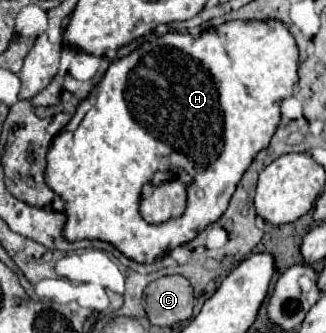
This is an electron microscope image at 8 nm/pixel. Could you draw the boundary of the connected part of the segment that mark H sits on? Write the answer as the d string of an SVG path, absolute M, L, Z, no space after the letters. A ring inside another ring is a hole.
M227 21L227 23L219 25L219 27L203 31L199 37L193 37L189 33L185 33L185 35L183 33L167 33L167 35L159 37L157 41L145 41L139 49L135 49L127 57L111 63L105 77L97 83L97 87L89 93L89 97L77 107L73 119L53 139L51 147L49 147L49 153L47 153L45 181L61 197L61 201L65 203L67 223L63 227L63 237L67 241L81 241L81 239L107 241L117 251L121 251L125 257L129 257L129 259L133 259L137 263L153 263L153 261L165 257L175 247L181 247L181 245L193 241L197 237L201 225L205 229L205 227L213 225L225 213L239 179L243 177L243 173L247 171L247 167L251 165L255 155L269 145L271 135L275 133L275 129L279 125L279 119L281 119L281 115L279 115L281 101L291 97L293 85L297 83L297 61L299 61L299 55L297 55L295 39L293 39L293 35L287 31L287 27L283 23L279 23L279 21L265 21L265 23L263 21ZM157 171L171 171L171 173L185 171L187 175L191 175L191 183L187 187L187 209L185 209L183 217L179 217L179 221L167 221L167 223L161 223L161 225L151 225L151 223L143 221L143 217L139 215L141 185L149 183L153 173L157 173Z

